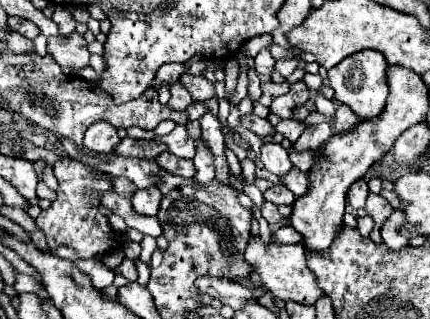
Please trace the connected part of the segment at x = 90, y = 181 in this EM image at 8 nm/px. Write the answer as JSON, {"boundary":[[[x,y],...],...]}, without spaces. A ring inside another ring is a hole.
{"boundary":[[[60,155],[54,163],[54,173],[58,179],[56,201],[36,217],[36,225],[44,231],[48,247],[70,247],[80,259],[92,259],[94,255],[104,255],[122,247],[122,237],[110,227],[108,217],[98,211],[100,197],[112,191],[112,179],[108,175],[94,175],[86,165],[68,155]]]}

